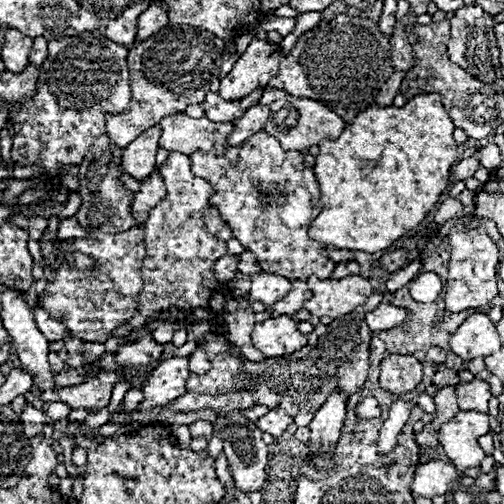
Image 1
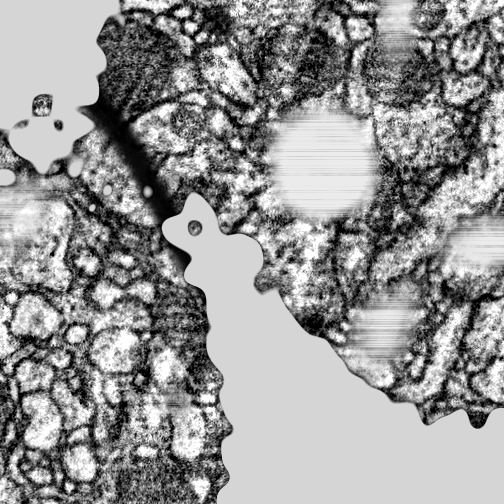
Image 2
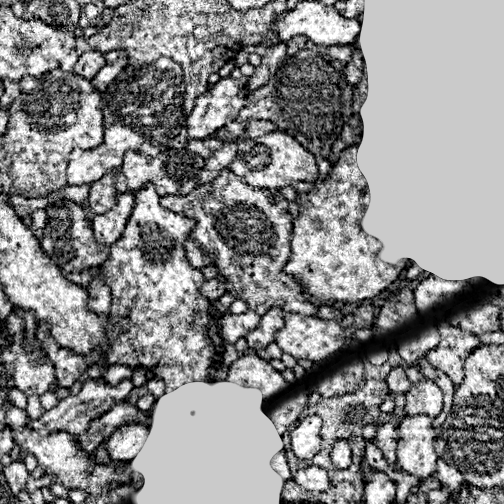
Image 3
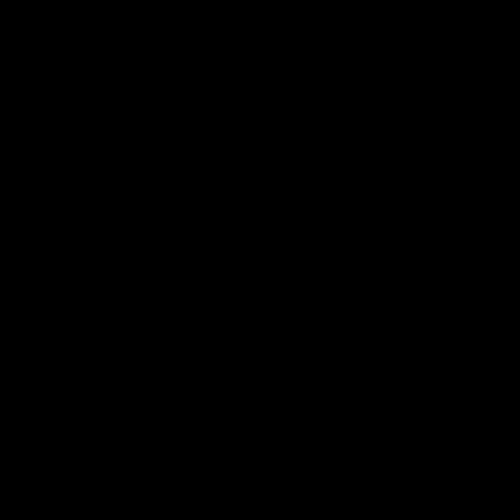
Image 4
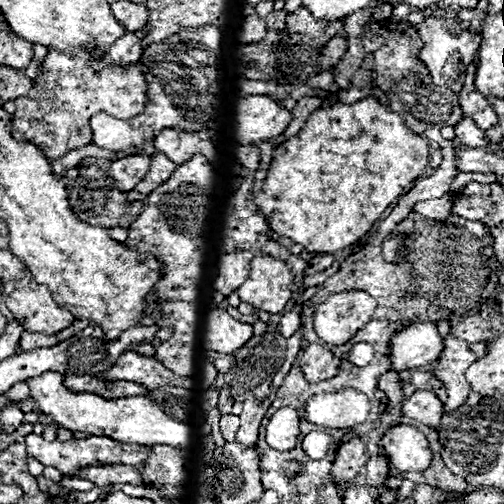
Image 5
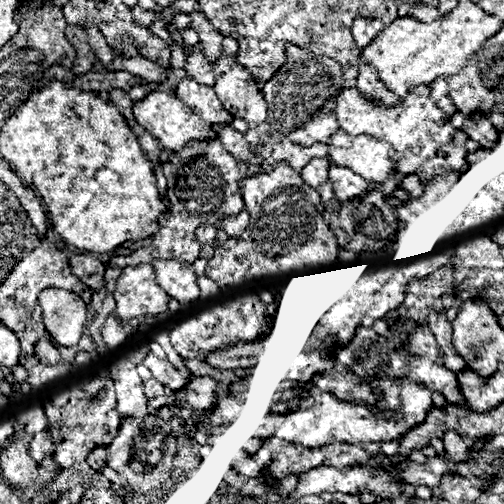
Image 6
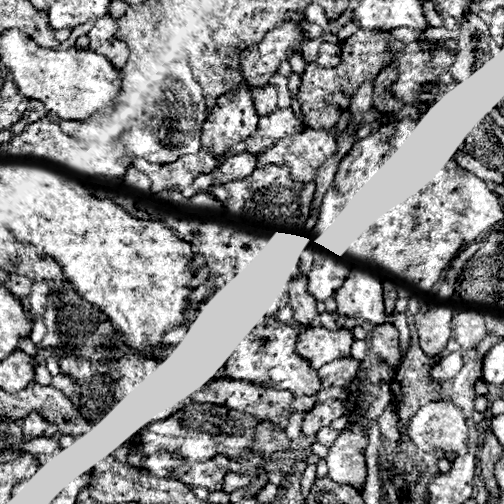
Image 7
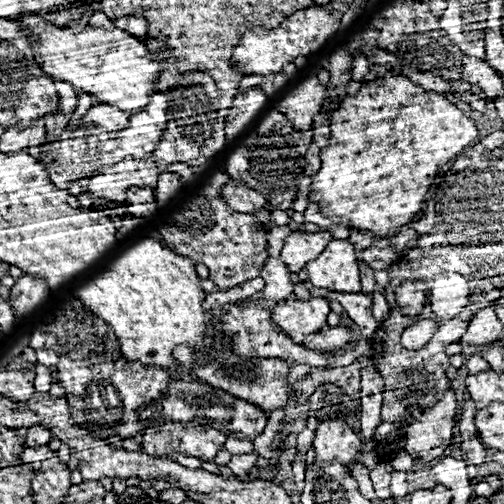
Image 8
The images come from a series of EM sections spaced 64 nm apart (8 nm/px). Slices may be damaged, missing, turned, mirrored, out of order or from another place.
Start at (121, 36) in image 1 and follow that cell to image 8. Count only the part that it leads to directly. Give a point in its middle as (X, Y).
(137, 28)

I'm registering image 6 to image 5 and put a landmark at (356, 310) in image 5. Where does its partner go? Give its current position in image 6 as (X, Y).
(49, 307)

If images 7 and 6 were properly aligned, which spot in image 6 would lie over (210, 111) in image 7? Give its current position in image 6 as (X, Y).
(263, 91)

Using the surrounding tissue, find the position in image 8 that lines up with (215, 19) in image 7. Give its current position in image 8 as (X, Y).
(230, 16)

